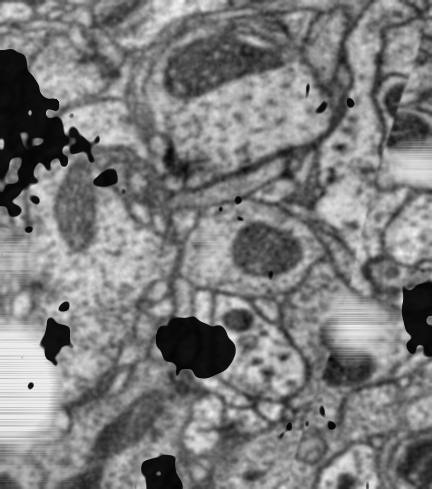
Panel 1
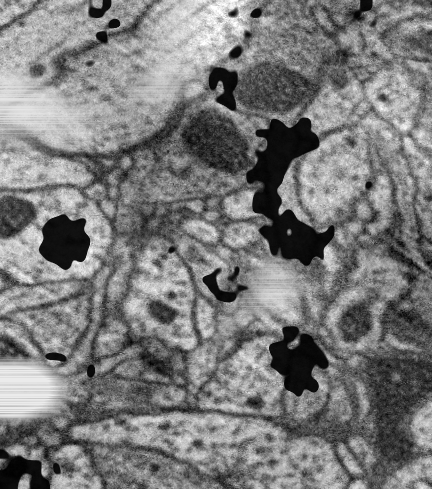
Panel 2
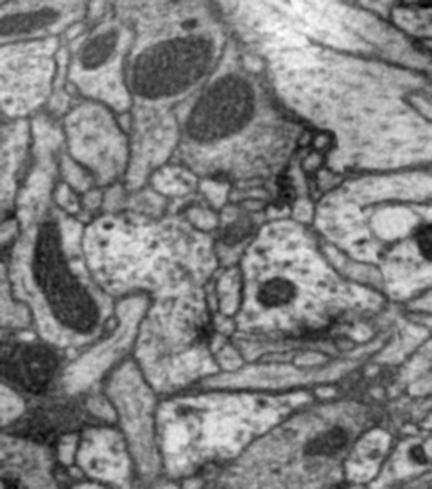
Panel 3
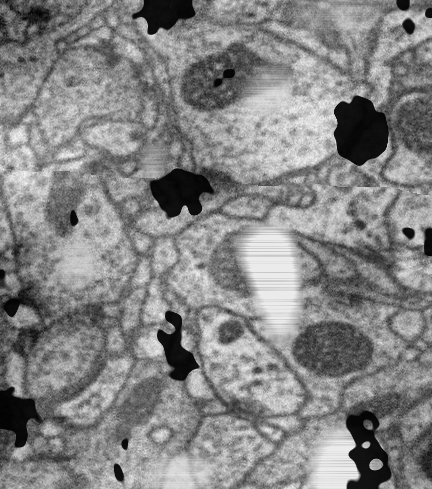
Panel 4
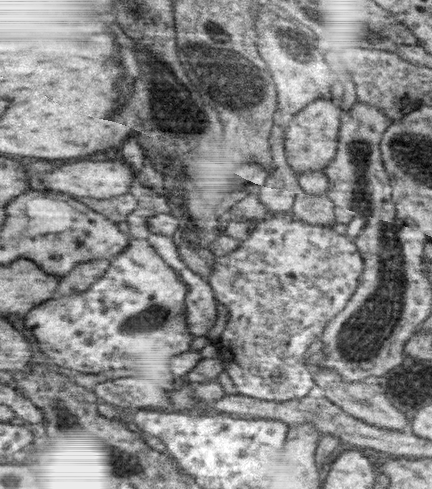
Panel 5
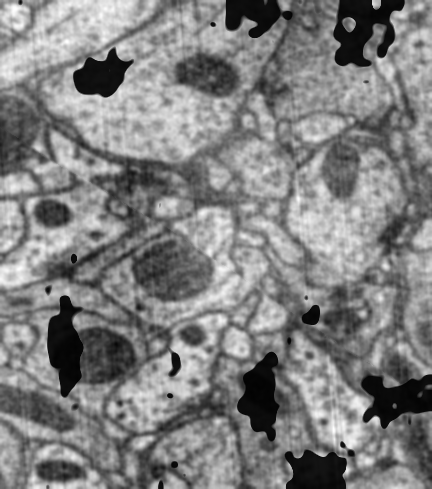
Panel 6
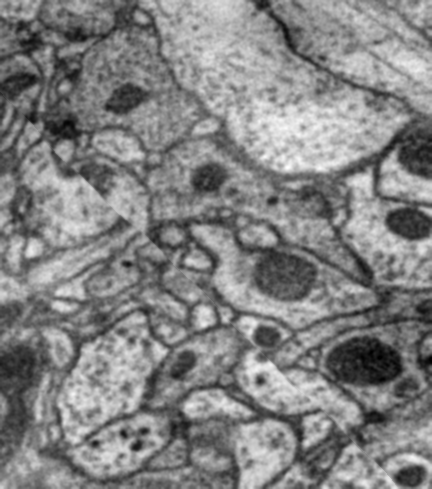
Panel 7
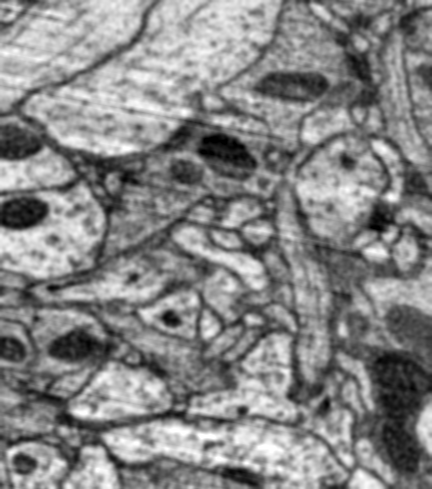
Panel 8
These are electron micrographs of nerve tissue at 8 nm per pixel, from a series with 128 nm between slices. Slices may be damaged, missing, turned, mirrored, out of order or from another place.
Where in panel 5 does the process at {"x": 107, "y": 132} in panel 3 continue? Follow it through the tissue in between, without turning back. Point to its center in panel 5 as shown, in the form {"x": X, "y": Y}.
{"x": 310, "y": 139}

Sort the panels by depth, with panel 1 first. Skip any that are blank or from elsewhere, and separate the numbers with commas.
1, 4, 6, 7, 8, 2, 3, 5

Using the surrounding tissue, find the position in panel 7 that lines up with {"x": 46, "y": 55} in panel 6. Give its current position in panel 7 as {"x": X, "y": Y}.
{"x": 388, "y": 76}

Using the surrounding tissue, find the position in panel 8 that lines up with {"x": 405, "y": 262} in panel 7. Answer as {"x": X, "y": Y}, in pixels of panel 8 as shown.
{"x": 39, "y": 248}

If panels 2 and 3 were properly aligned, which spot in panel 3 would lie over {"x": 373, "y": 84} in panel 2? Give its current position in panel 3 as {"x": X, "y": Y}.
{"x": 53, "y": 66}

